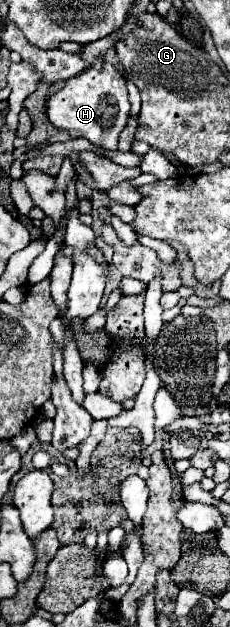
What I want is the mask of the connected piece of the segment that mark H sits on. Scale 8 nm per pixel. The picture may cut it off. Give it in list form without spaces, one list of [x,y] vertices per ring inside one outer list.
[[[108,62],[104,64],[104,70],[84,70],[76,78],[70,78],[66,86],[48,100],[46,116],[52,126],[66,130],[70,138],[86,138],[100,150],[116,152],[120,132],[130,116],[130,100],[124,78]]]

